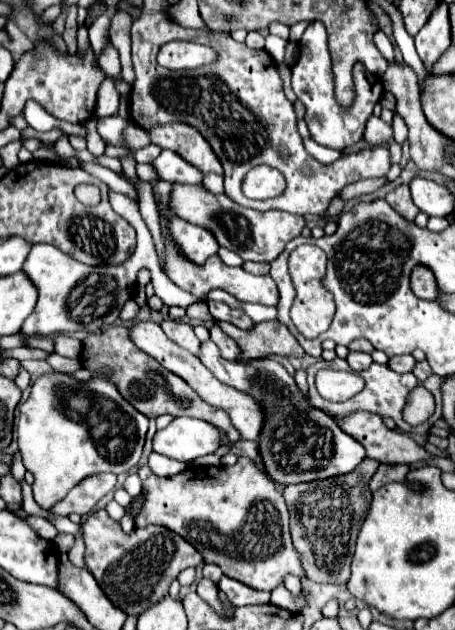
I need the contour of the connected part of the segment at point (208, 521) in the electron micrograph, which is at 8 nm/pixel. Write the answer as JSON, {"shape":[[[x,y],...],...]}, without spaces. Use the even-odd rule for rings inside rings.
{"shape":[[[240,458],[234,466],[190,468],[170,478],[160,478],[152,474],[148,466],[140,466],[138,476],[142,478],[144,500],[140,512],[134,516],[136,528],[156,524],[180,534],[204,556],[204,562],[218,564],[228,578],[236,578],[254,590],[274,590],[278,584],[282,584],[286,574],[294,574],[298,578],[304,576],[300,556],[292,546],[290,516],[284,496],[250,458]]]}

